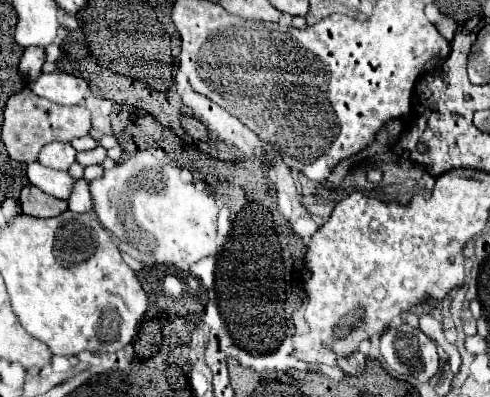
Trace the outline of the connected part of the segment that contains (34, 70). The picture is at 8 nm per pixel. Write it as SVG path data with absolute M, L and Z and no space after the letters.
M36 46L26 48L20 60L20 74L26 78L26 82L32 82L42 74L42 64L44 64L44 48Z

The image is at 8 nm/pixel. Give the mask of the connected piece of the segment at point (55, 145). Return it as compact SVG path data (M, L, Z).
M50 142L38 154L38 162L54 170L68 170L74 160L76 160L76 150L68 142Z

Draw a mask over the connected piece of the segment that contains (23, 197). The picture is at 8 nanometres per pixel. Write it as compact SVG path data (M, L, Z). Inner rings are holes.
M28 184L24 186L24 190L20 192L20 204L22 204L22 212L30 214L30 216L40 216L40 218L48 218L48 216L58 216L60 212L64 212L68 208L66 200L60 200L62 206L58 204L60 198L54 198L46 192L42 192L38 186Z

